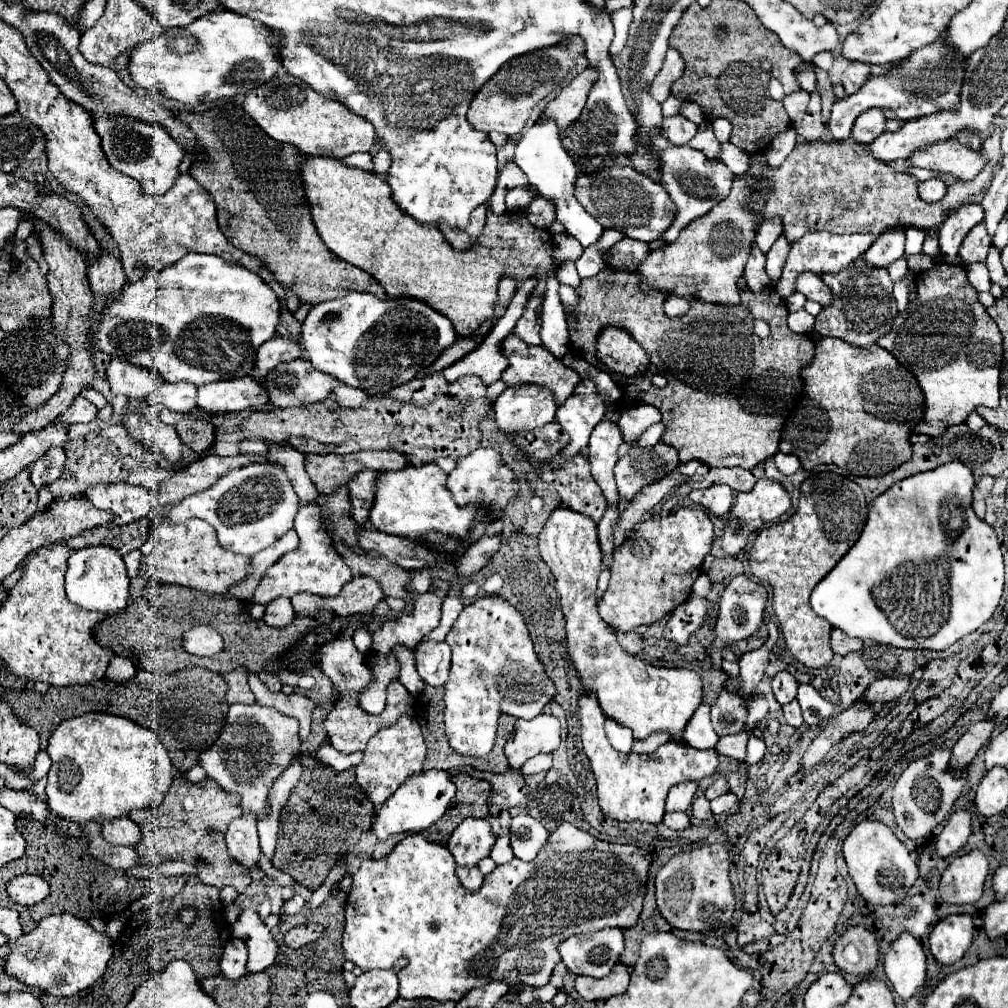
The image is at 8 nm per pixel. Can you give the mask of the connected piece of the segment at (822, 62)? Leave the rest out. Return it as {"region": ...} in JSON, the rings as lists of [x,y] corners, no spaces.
{"region":[[[830,51],[818,53],[818,55],[812,59],[812,63],[814,63],[818,69],[824,69],[824,71],[828,71],[828,69],[832,67],[832,63],[834,63],[834,55],[832,55]]]}

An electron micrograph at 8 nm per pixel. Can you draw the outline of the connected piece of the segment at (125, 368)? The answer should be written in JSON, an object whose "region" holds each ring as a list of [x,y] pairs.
{"region":[[[112,359],[106,369],[110,389],[114,395],[126,395],[128,399],[144,399],[164,381],[146,367],[134,367],[132,363]]]}

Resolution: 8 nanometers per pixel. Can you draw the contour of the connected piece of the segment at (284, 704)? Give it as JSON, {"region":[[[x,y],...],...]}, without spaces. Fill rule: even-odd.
{"region":[[[250,673],[250,687],[260,705],[272,707],[286,716],[296,717],[300,721],[300,739],[302,741],[306,739],[308,733],[304,733],[304,729],[310,729],[310,715],[316,709],[316,703],[312,699],[298,693],[292,693],[292,695],[286,695],[282,691],[272,693],[260,683],[256,673]]]}

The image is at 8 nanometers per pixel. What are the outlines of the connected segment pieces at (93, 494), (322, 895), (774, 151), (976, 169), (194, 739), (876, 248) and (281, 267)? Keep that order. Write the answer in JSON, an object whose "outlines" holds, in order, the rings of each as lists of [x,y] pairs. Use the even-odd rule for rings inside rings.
{"outlines":[[[[108,483],[108,485],[98,485],[90,487],[86,491],[86,497],[94,503],[98,509],[108,509],[114,513],[112,525],[120,527],[126,525],[128,521],[136,521],[150,511],[150,499],[156,493],[146,487],[132,487],[126,483]]],[[[320,887],[320,889],[316,889],[314,895],[312,895],[312,899],[306,903],[304,909],[308,909],[308,911],[310,911],[310,909],[316,909],[316,907],[328,897],[328,893],[330,893],[330,887]]],[[[790,127],[790,131],[784,131],[782,135],[776,135],[765,154],[769,166],[778,168],[782,165],[796,143],[798,143],[798,135],[796,135],[794,127]]],[[[948,139],[932,143],[930,147],[922,147],[922,151],[914,151],[908,161],[912,163],[912,167],[950,173],[956,179],[968,181],[982,171],[986,157],[980,151],[970,151],[956,139]]],[[[202,667],[182,669],[172,675],[154,675],[138,671],[126,683],[112,683],[100,679],[86,685],[68,685],[68,687],[50,687],[44,695],[34,693],[32,689],[24,691],[6,691],[4,699],[12,705],[14,715],[34,727],[40,735],[40,749],[48,747],[52,731],[66,719],[78,717],[84,713],[110,713],[118,717],[128,717],[130,721],[148,727],[158,741],[166,747],[172,765],[182,773],[196,765],[198,755],[206,751],[218,737],[228,705],[224,703],[226,683],[222,675],[212,673]]],[[[890,229],[882,233],[876,243],[864,253],[864,261],[870,263],[870,267],[888,267],[898,257],[904,255],[904,229]]],[[[234,103],[230,107],[208,109],[206,113],[176,111],[174,115],[188,123],[198,143],[202,143],[202,151],[210,155],[210,167],[206,167],[206,163],[194,163],[190,175],[212,195],[220,229],[234,247],[264,259],[276,279],[290,287],[302,303],[318,305],[326,299],[344,297],[350,291],[368,291],[386,299],[384,289],[366,271],[338,259],[324,247],[310,217],[300,175],[302,161],[306,161],[304,155],[268,137],[254,119]]]]}

